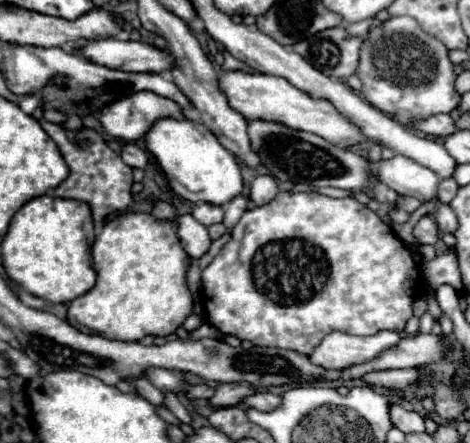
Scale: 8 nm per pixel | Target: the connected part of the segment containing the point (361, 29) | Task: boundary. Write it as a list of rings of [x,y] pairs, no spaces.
[[[368,18],[368,20],[360,20],[360,22],[354,22],[354,24],[346,24],[346,34],[350,34],[350,36],[360,36],[360,38],[364,38],[366,34],[368,34],[368,28],[372,26],[372,18]]]

